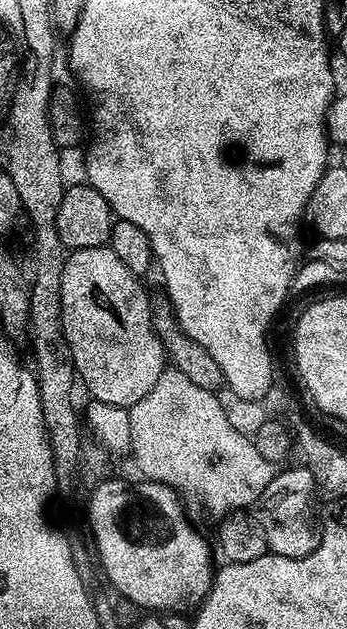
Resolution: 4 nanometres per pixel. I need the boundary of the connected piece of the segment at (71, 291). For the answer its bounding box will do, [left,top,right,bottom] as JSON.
[62,245,167,408]

